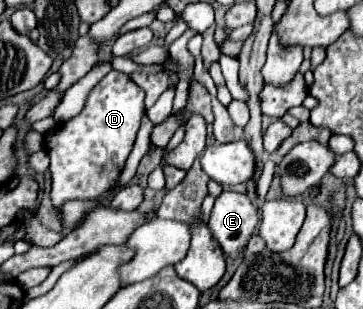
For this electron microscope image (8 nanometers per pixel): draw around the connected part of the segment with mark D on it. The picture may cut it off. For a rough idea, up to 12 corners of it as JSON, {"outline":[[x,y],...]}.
{"outline":[[112,70],[44,142],[52,204],[118,188],[144,92]]}

